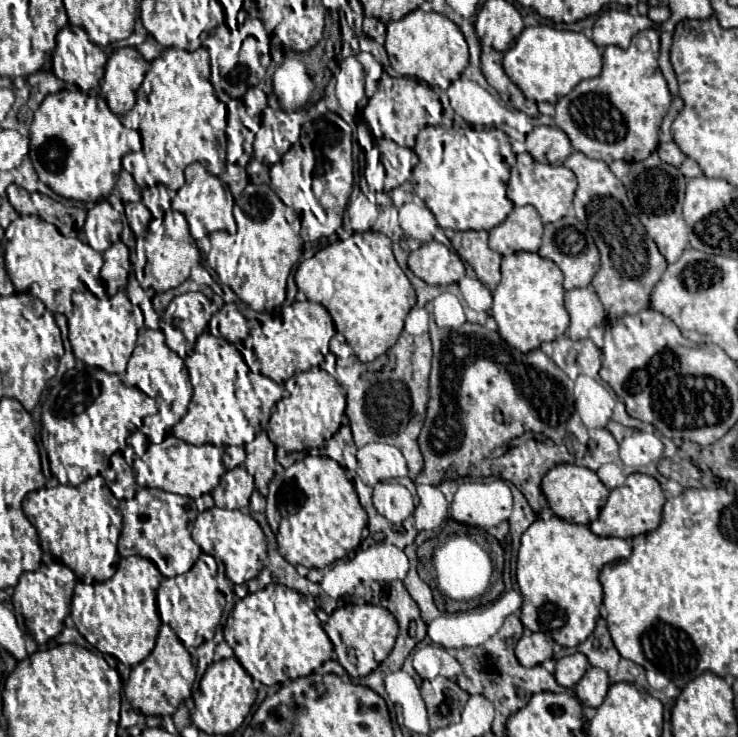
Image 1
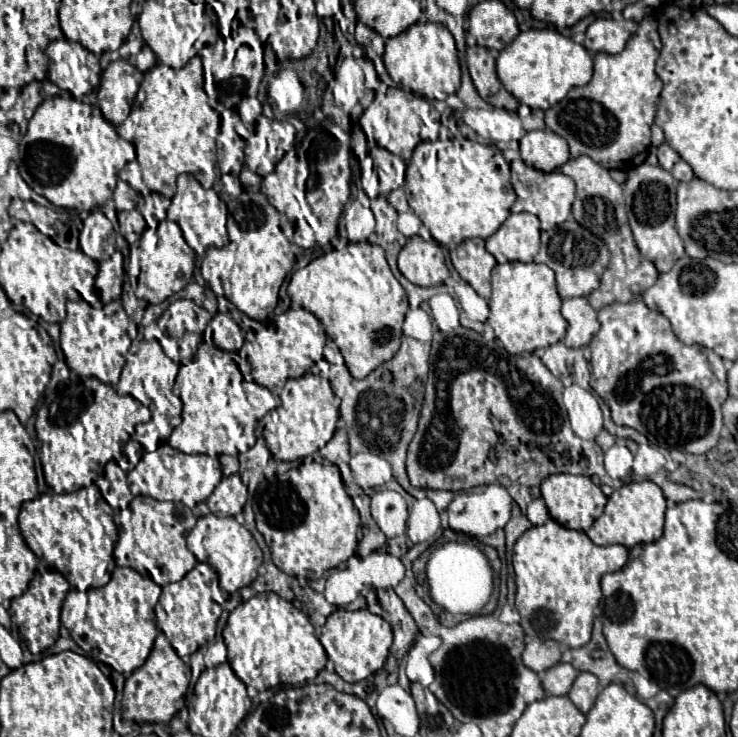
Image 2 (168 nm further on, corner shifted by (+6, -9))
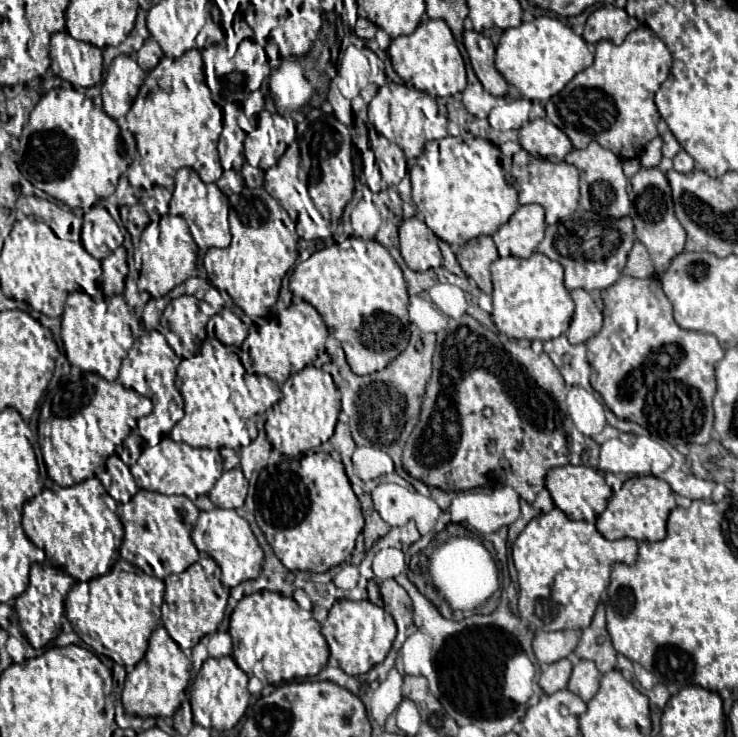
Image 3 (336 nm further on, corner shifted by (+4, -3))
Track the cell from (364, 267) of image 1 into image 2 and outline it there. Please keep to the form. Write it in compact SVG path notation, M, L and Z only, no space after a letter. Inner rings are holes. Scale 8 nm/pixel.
M348 243L348 247L332 250L330 255L322 255L312 263L308 263L304 269L294 271L288 285L288 295L291 299L289 309L306 309L320 319L326 335L338 345L340 353L344 355L346 367L350 369L354 379L364 379L376 367L390 361L400 349L402 323L404 323L404 313L408 311L408 299L402 285L392 275L386 263L384 249L372 243Z

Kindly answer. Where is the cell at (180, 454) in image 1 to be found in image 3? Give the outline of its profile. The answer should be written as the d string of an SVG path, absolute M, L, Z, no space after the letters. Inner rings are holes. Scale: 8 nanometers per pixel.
M164 437L156 447L145 448L130 471L139 489L164 495L186 495L196 501L196 497L206 495L222 475L222 457L219 450L194 449L186 443L176 443L170 437Z

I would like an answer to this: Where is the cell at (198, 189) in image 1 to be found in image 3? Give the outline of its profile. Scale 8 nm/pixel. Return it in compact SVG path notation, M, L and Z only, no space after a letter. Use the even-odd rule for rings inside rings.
M184 167L176 173L176 187L174 187L174 195L169 204L169 214L180 215L186 219L190 233L200 249L230 245L228 220L230 208L228 197L214 183L202 183L202 179L198 177L198 173L194 169Z

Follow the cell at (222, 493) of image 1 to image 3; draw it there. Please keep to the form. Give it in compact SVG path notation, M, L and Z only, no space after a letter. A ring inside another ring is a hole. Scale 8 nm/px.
M240 467L224 471L208 493L210 501L220 509L238 509L244 505L248 493L248 481Z

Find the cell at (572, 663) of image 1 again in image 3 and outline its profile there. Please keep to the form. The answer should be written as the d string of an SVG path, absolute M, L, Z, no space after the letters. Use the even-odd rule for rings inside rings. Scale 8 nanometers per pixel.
M560 659L552 665L546 665L540 675L540 687L546 693L556 693L560 689L566 689L568 679L570 679L570 671L572 671L572 663L568 659Z

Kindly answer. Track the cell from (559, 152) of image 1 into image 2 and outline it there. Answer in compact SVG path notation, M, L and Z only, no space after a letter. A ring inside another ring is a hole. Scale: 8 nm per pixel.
M550 129L528 131L520 139L520 155L526 165L540 171L556 171L570 159L568 143Z

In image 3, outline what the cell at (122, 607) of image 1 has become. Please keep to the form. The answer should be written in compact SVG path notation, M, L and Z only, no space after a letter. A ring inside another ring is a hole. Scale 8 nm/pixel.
M120 559L114 563L108 575L102 575L88 583L74 583L66 597L64 609L72 629L86 645L90 645L96 655L110 657L118 665L124 663L124 667L132 669L144 657L148 639L160 625L160 605L164 592L163 580L150 577L136 565ZM106 629L110 635L106 633Z

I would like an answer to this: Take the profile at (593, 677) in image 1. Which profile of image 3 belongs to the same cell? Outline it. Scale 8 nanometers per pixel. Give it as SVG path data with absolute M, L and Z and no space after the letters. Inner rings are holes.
M578 661L568 681L568 689L578 695L584 703L588 703L598 693L600 673L592 661Z

